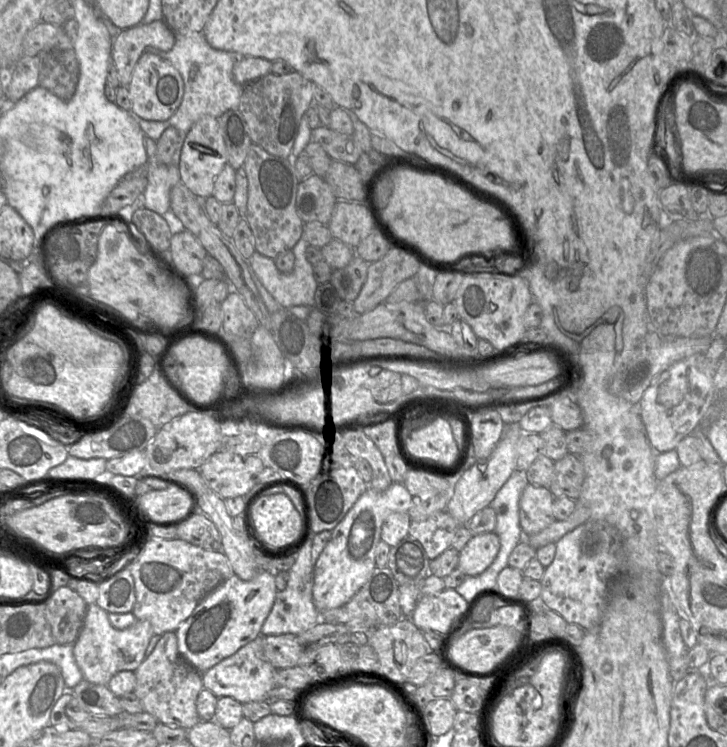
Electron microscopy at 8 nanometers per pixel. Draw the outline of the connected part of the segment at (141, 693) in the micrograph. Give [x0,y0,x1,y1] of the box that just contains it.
[135,631,204,730]

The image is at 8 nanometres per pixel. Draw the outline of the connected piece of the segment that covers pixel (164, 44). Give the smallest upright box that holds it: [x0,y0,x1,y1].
[112,20,175,86]

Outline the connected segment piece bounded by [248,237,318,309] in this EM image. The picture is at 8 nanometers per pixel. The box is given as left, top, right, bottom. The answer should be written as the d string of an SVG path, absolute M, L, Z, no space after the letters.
M302 237L292 248L295 264L290 273L282 273L277 269L274 259L257 251L248 260L262 285L284 309L300 305L314 307L318 283L313 275L313 265L306 258L308 245Z

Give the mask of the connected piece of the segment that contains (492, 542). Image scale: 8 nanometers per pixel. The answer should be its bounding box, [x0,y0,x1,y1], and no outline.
[457,532,500,577]

